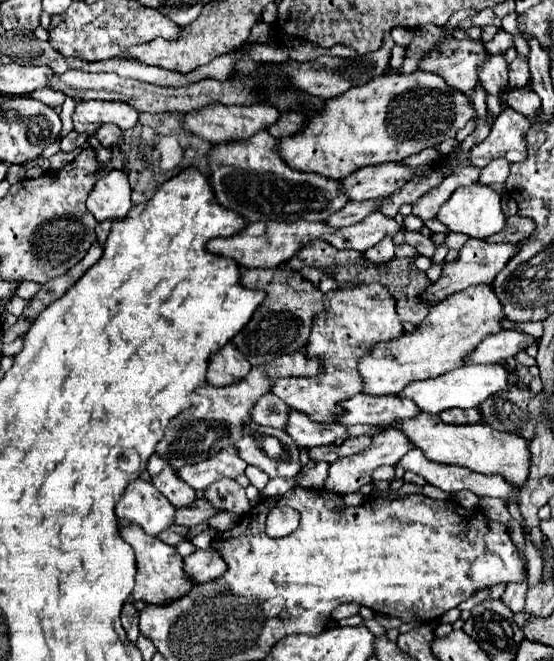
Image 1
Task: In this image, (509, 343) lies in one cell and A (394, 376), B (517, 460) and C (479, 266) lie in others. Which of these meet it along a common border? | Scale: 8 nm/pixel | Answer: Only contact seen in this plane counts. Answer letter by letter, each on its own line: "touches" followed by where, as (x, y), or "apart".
A: touches (480, 343)
B: apart
C: apart

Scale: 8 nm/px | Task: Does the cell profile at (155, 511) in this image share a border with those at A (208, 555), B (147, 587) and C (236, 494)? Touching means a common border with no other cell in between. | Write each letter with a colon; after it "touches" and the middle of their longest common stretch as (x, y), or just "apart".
A: apart
B: touches (144, 529)
C: apart

